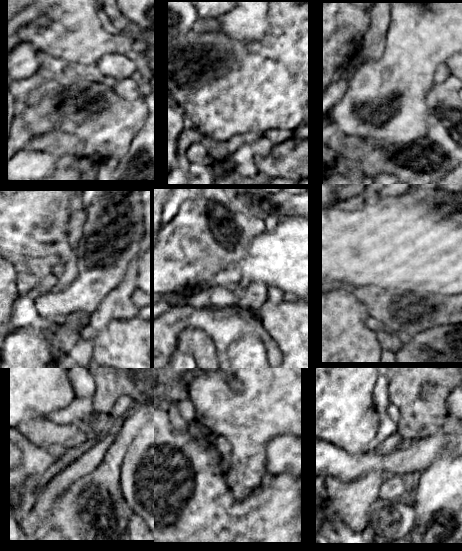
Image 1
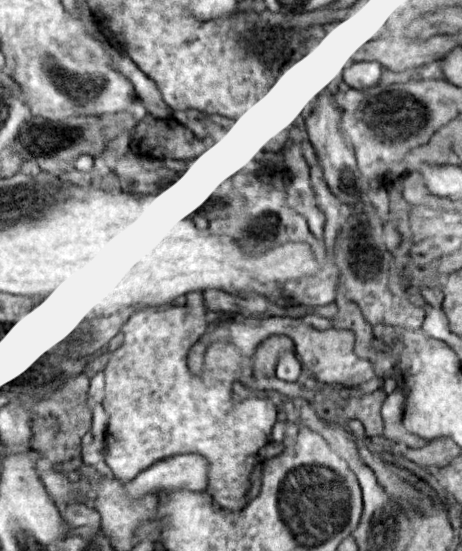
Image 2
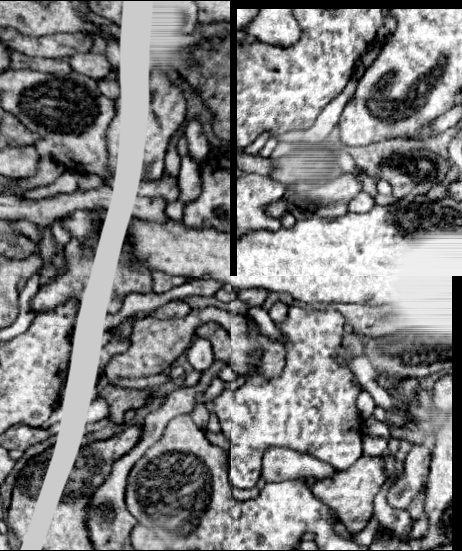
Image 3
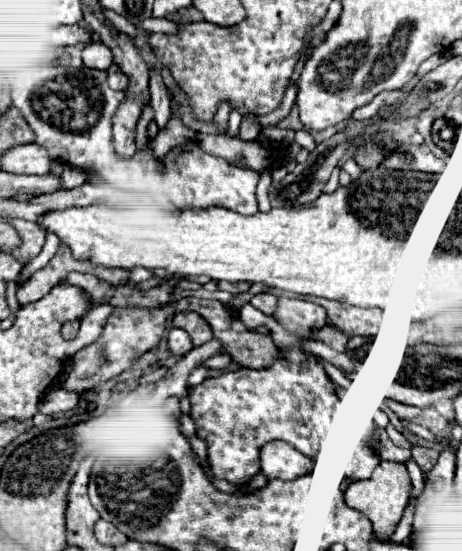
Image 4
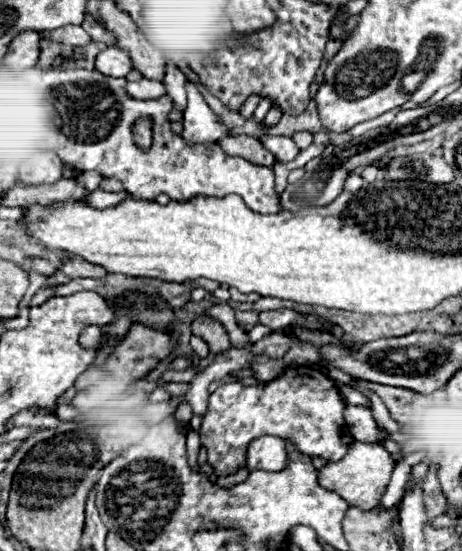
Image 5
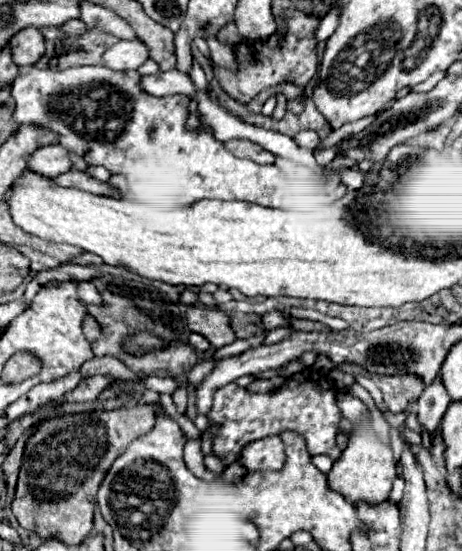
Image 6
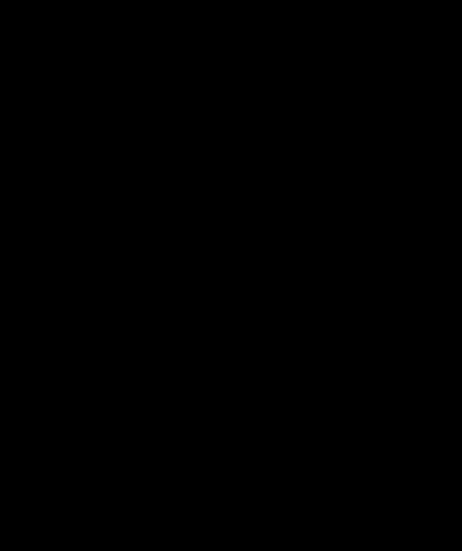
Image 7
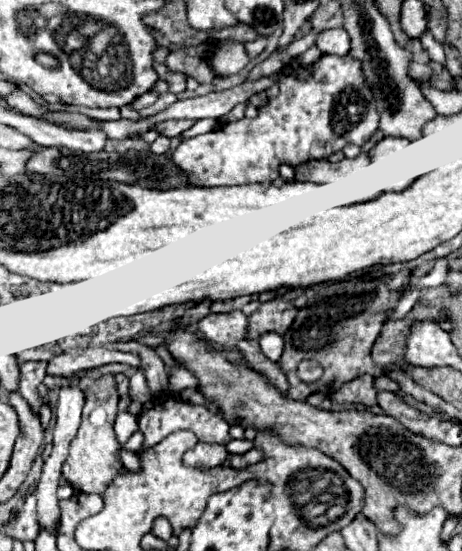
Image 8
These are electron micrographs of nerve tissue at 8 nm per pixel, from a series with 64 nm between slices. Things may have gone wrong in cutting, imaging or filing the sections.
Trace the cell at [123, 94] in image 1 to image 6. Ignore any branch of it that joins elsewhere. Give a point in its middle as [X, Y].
[176, 83]

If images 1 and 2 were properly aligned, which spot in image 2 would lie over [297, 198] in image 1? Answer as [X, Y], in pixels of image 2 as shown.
[152, 175]

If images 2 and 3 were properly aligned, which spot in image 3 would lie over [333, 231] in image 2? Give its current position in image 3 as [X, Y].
[157, 224]

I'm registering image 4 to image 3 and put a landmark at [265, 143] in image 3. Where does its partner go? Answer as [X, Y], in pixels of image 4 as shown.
[225, 127]

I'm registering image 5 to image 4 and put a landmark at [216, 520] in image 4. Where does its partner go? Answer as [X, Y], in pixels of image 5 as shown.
[210, 522]

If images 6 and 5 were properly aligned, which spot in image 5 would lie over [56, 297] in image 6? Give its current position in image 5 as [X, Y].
[51, 313]

